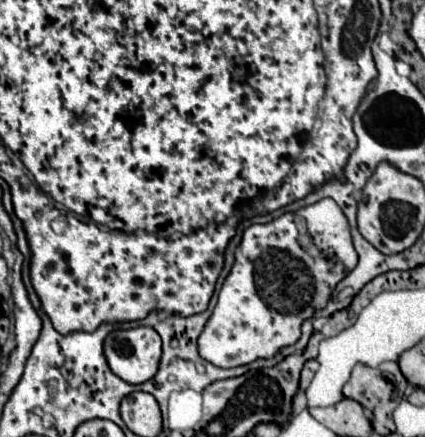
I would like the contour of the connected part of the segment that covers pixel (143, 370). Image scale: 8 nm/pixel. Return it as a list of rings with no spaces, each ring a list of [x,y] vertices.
[[[151,327],[119,329],[105,339],[105,357],[115,375],[131,385],[157,375],[161,361],[161,337]]]

